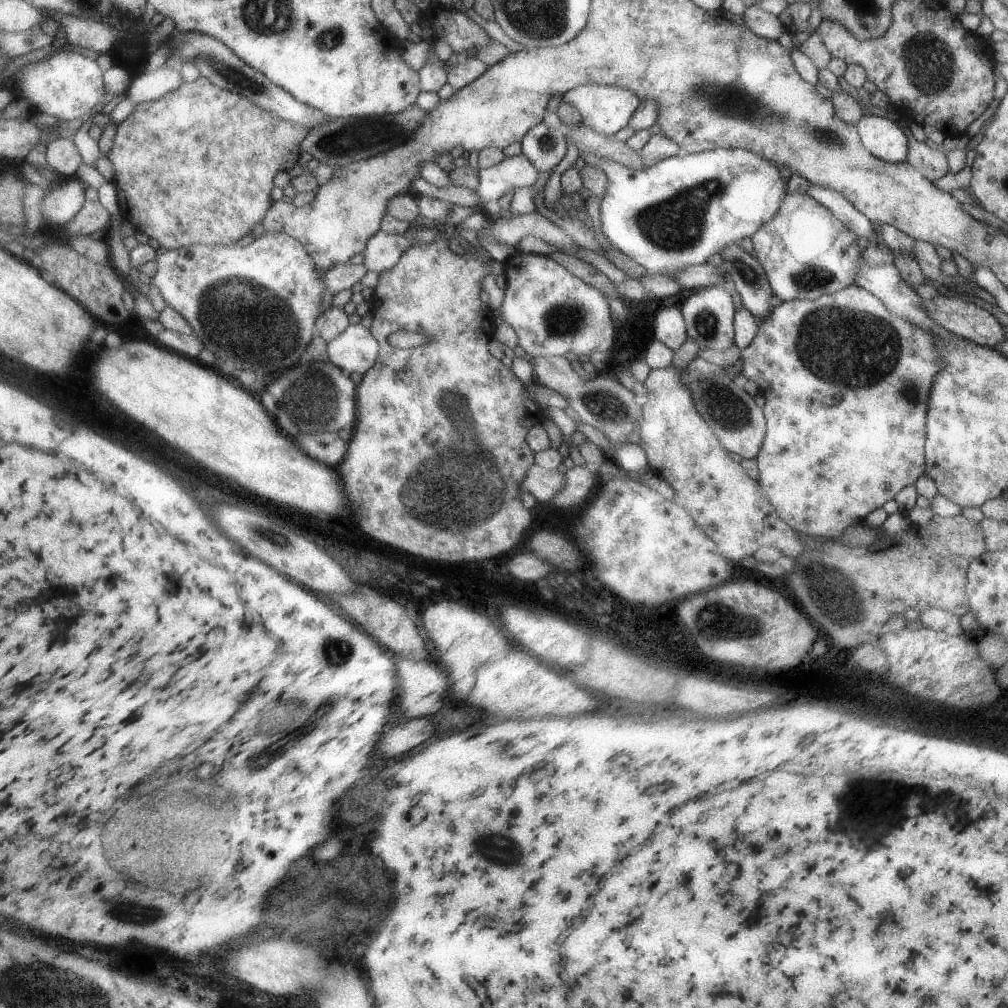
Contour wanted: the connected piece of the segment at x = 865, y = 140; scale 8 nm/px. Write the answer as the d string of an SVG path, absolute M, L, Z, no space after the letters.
M866 113L855 124L858 129L861 143L875 156L889 163L903 163L907 160L909 151L908 133L900 128L898 122L892 122L889 118L869 115Z

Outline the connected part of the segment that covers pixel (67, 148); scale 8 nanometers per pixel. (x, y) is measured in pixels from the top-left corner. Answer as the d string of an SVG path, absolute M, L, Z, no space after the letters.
M72 137L50 142L47 159L49 166L64 178L76 177L85 164L81 148Z

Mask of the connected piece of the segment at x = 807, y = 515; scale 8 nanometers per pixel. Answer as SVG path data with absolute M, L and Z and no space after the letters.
M856 284L844 287L840 292L824 295L816 300L798 299L777 302L770 314L759 324L756 338L741 350L743 374L747 380L754 380L759 392L765 397L763 413L767 420L767 433L759 456L758 484L777 515L795 531L808 536L822 536L835 540L850 525L865 522L869 512L883 507L894 500L903 488L913 485L925 473L925 440L930 389L937 372L943 367L933 347L933 336L915 327L906 319L892 314L884 303L871 292Z

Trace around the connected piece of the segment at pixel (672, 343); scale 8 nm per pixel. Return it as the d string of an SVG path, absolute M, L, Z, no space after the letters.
M676 304L676 308L664 308L662 312L658 312L655 330L657 340L673 351L688 340L686 323L679 304Z

